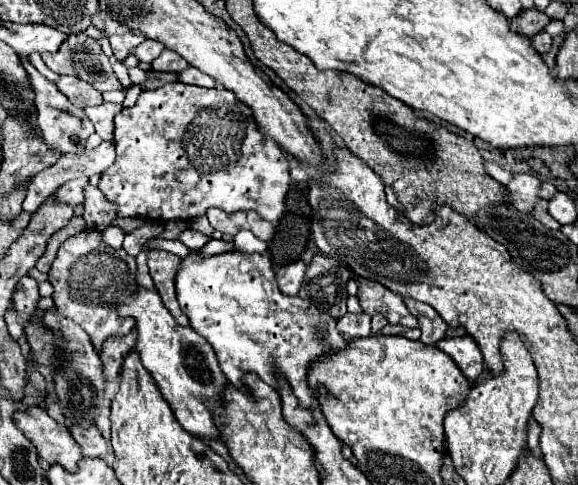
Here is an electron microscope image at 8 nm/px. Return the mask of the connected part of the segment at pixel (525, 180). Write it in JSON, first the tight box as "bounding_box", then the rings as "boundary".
{"bounding_box":[504,174,540,212],"boundary":[[[512,174],[510,182],[504,186],[508,192],[508,202],[516,206],[516,210],[522,212],[532,212],[534,202],[538,200],[538,190],[540,190],[540,180],[534,178],[532,174]]]}

